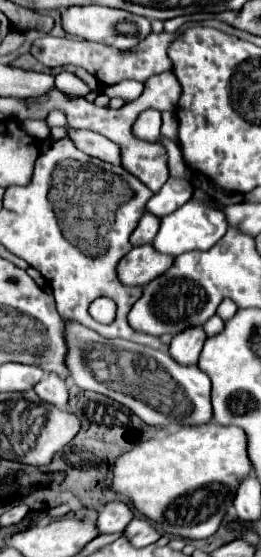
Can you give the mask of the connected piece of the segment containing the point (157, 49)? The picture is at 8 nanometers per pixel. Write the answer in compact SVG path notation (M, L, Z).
M148 34L146 40L142 40L136 48L130 50L116 50L104 44L96 44L96 42L88 42L88 40L70 40L70 38L54 38L54 36L42 36L38 40L32 42L30 46L30 54L44 66L48 68L58 68L58 66L78 66L84 68L86 72L90 72L100 86L112 86L118 84L122 80L138 80L138 82L146 82L150 76L162 74L172 70L172 62L168 60L168 48L170 44L178 38L176 34Z

